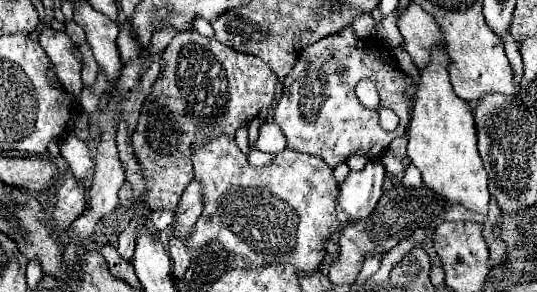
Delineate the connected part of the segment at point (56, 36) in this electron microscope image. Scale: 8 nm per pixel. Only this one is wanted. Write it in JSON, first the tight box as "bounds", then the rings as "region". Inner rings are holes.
{"bounds":[39,29,83,95],"region":[[[45,29],[39,35],[39,43],[47,51],[51,63],[55,65],[57,77],[61,79],[65,91],[69,91],[71,95],[79,95],[81,87],[83,87],[83,83],[81,83],[81,61],[75,59],[73,43],[67,37],[67,33]]]}

